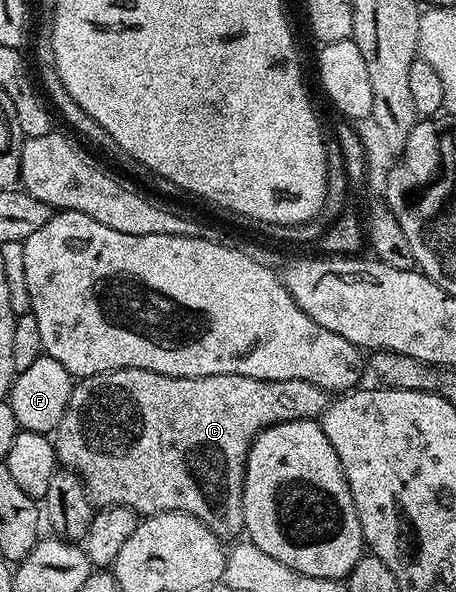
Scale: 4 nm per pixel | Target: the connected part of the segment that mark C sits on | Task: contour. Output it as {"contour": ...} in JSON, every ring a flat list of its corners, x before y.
{"contour":[[119,368,102,374,85,376,77,379,72,386,70,402,62,414,54,433,56,459,63,467,76,472,82,478,84,489,92,498,93,505,100,508,128,508,141,517,154,516,158,512,185,512,198,522,202,522,216,536,241,535,244,532,244,511,242,510,242,490,246,474,246,458,254,438,263,428,269,428,291,420,316,420,326,410,330,393,322,386,314,386,314,382,302,382,298,378,289,380,259,380,246,378,238,374,218,374,217,376,167,376,154,370,141,368]]}

